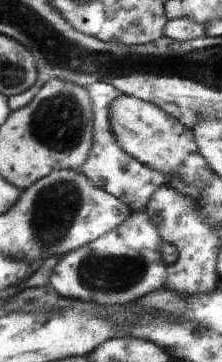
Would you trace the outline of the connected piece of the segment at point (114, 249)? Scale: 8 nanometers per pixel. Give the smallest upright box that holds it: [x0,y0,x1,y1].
[49,211,170,307]

